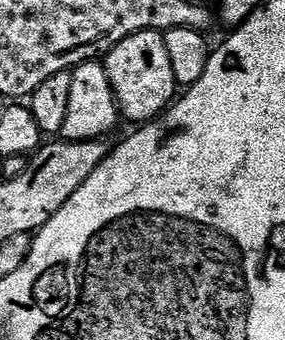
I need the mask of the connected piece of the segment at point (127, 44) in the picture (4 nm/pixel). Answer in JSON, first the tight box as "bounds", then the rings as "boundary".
{"bounds":[104,30,179,124],"boundary":[[[157,30],[136,32],[120,40],[120,44],[105,55],[104,65],[114,99],[118,102],[118,113],[125,121],[126,118],[130,122],[138,122],[134,124],[154,121],[170,109],[179,93],[178,81],[176,76],[172,76],[172,64],[168,61],[168,44]]]}

